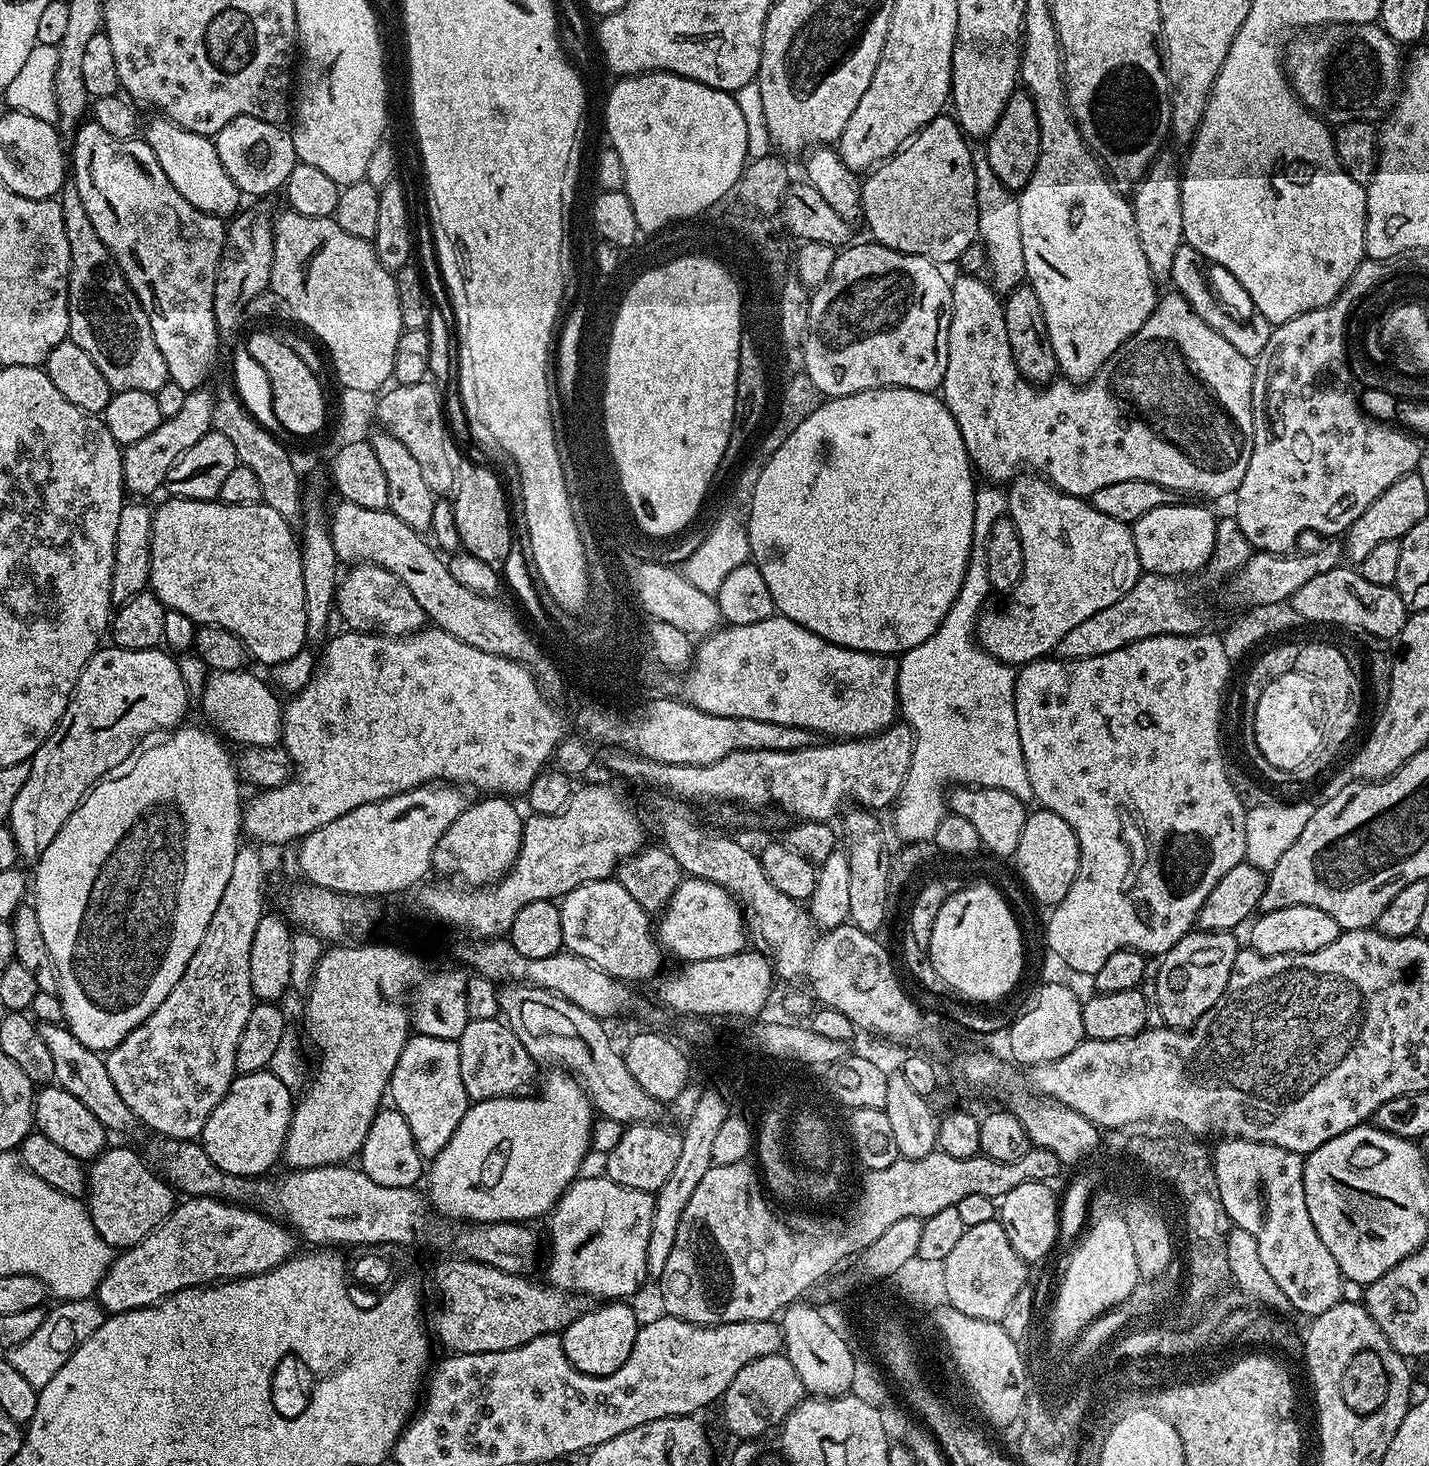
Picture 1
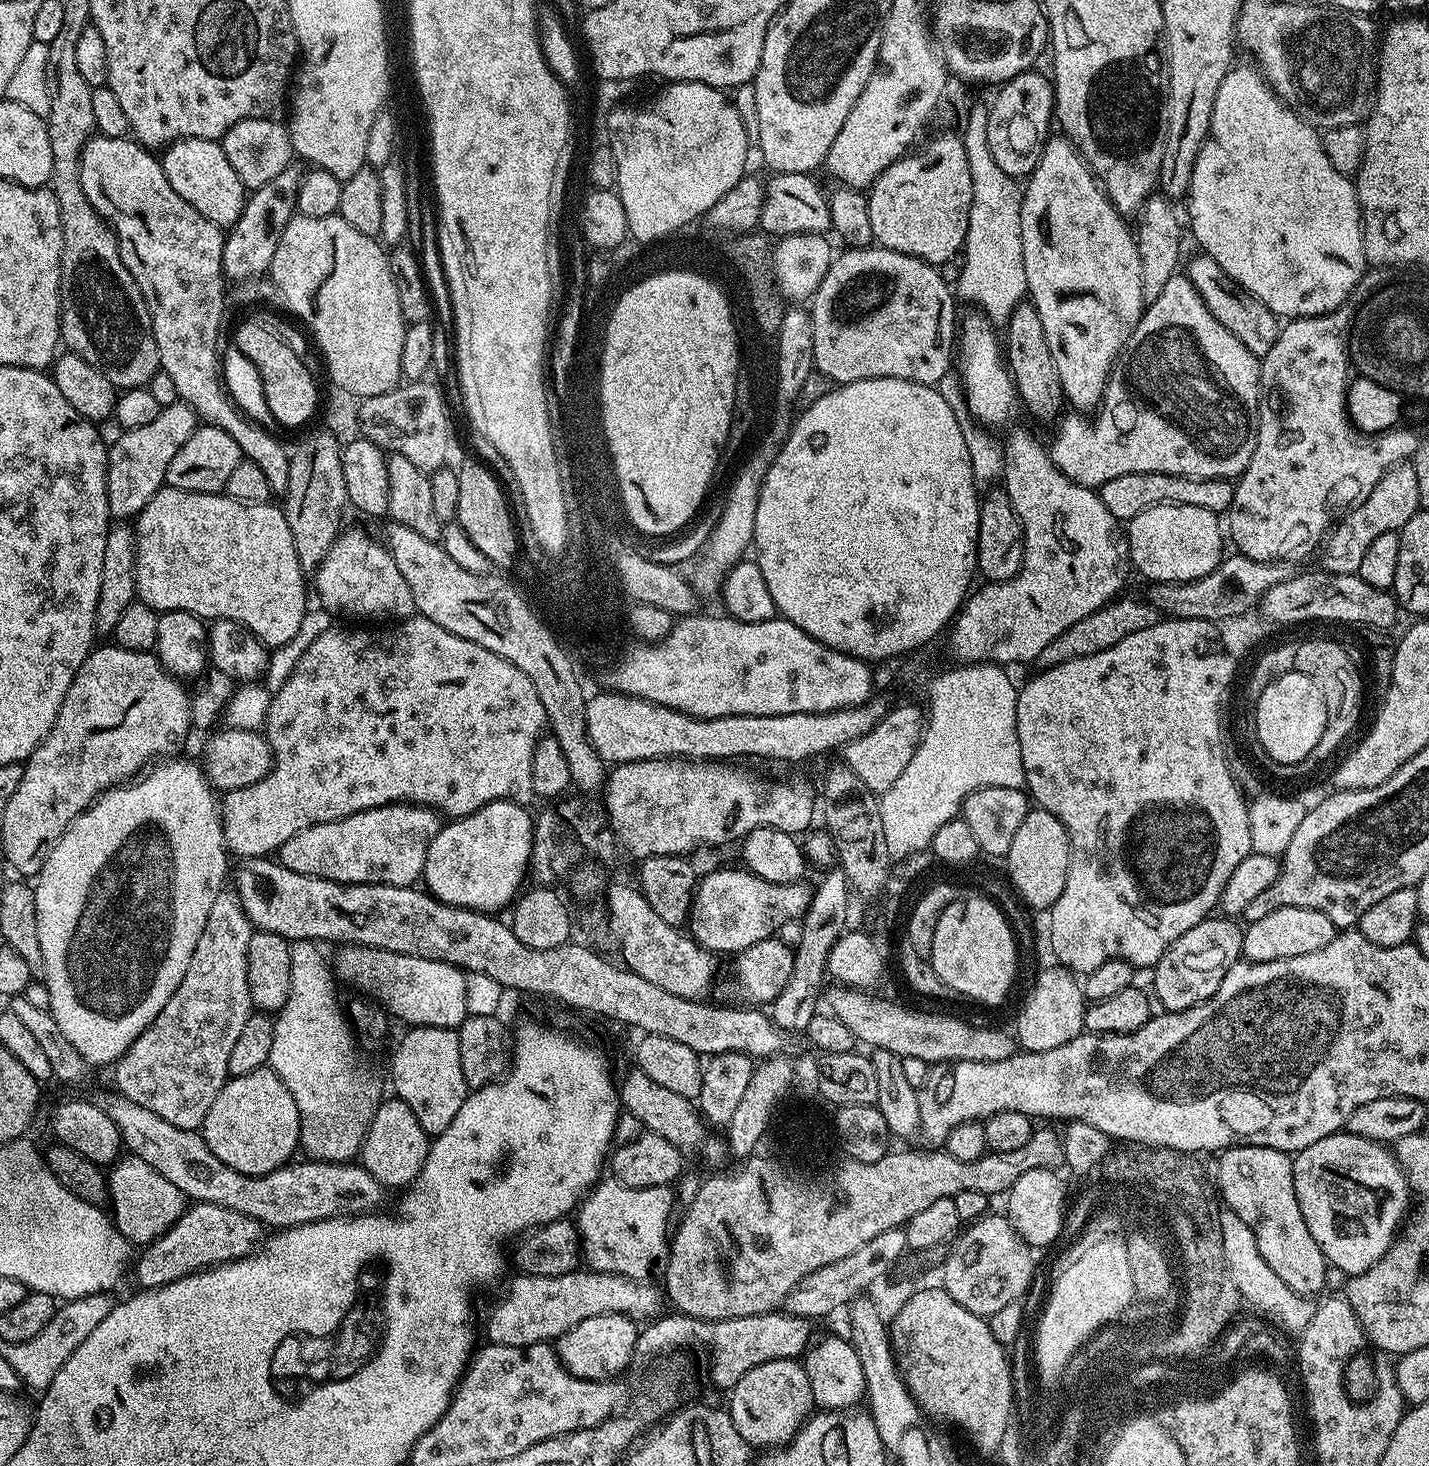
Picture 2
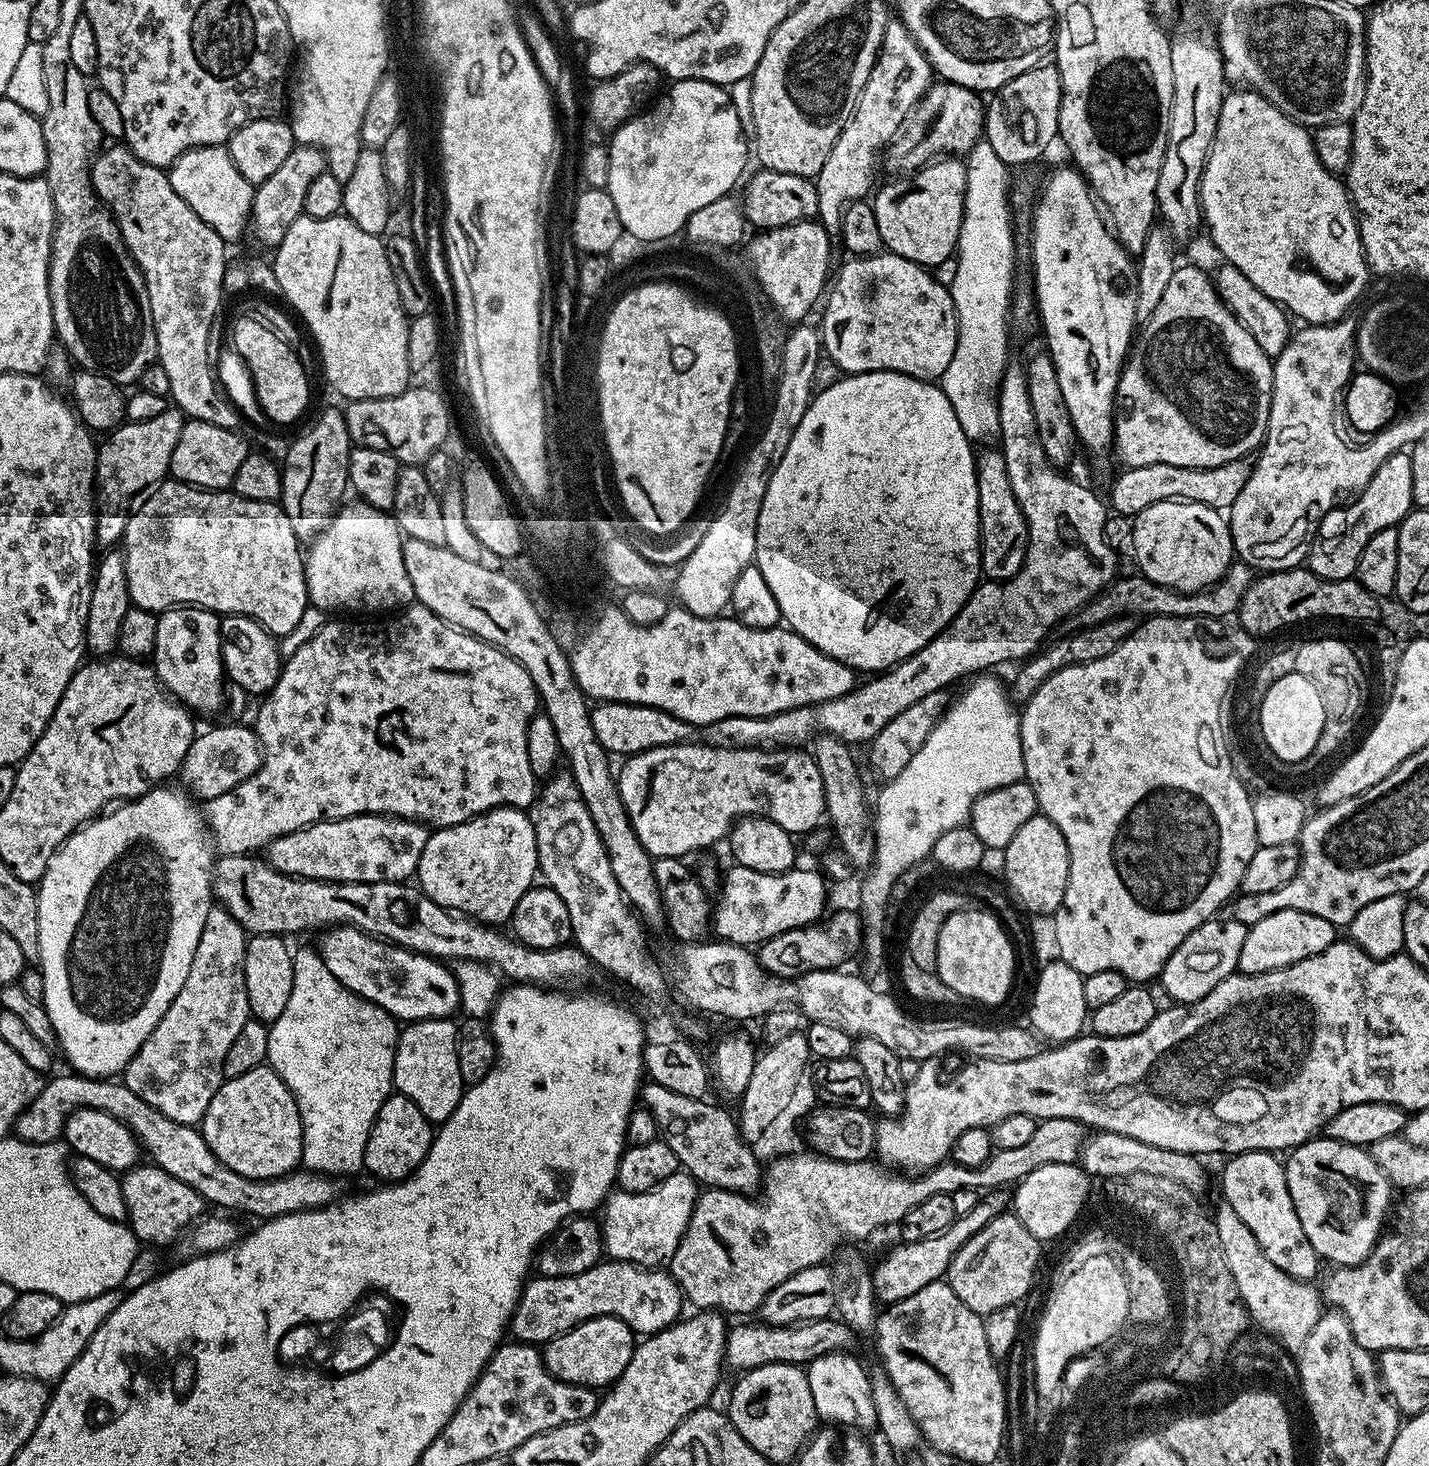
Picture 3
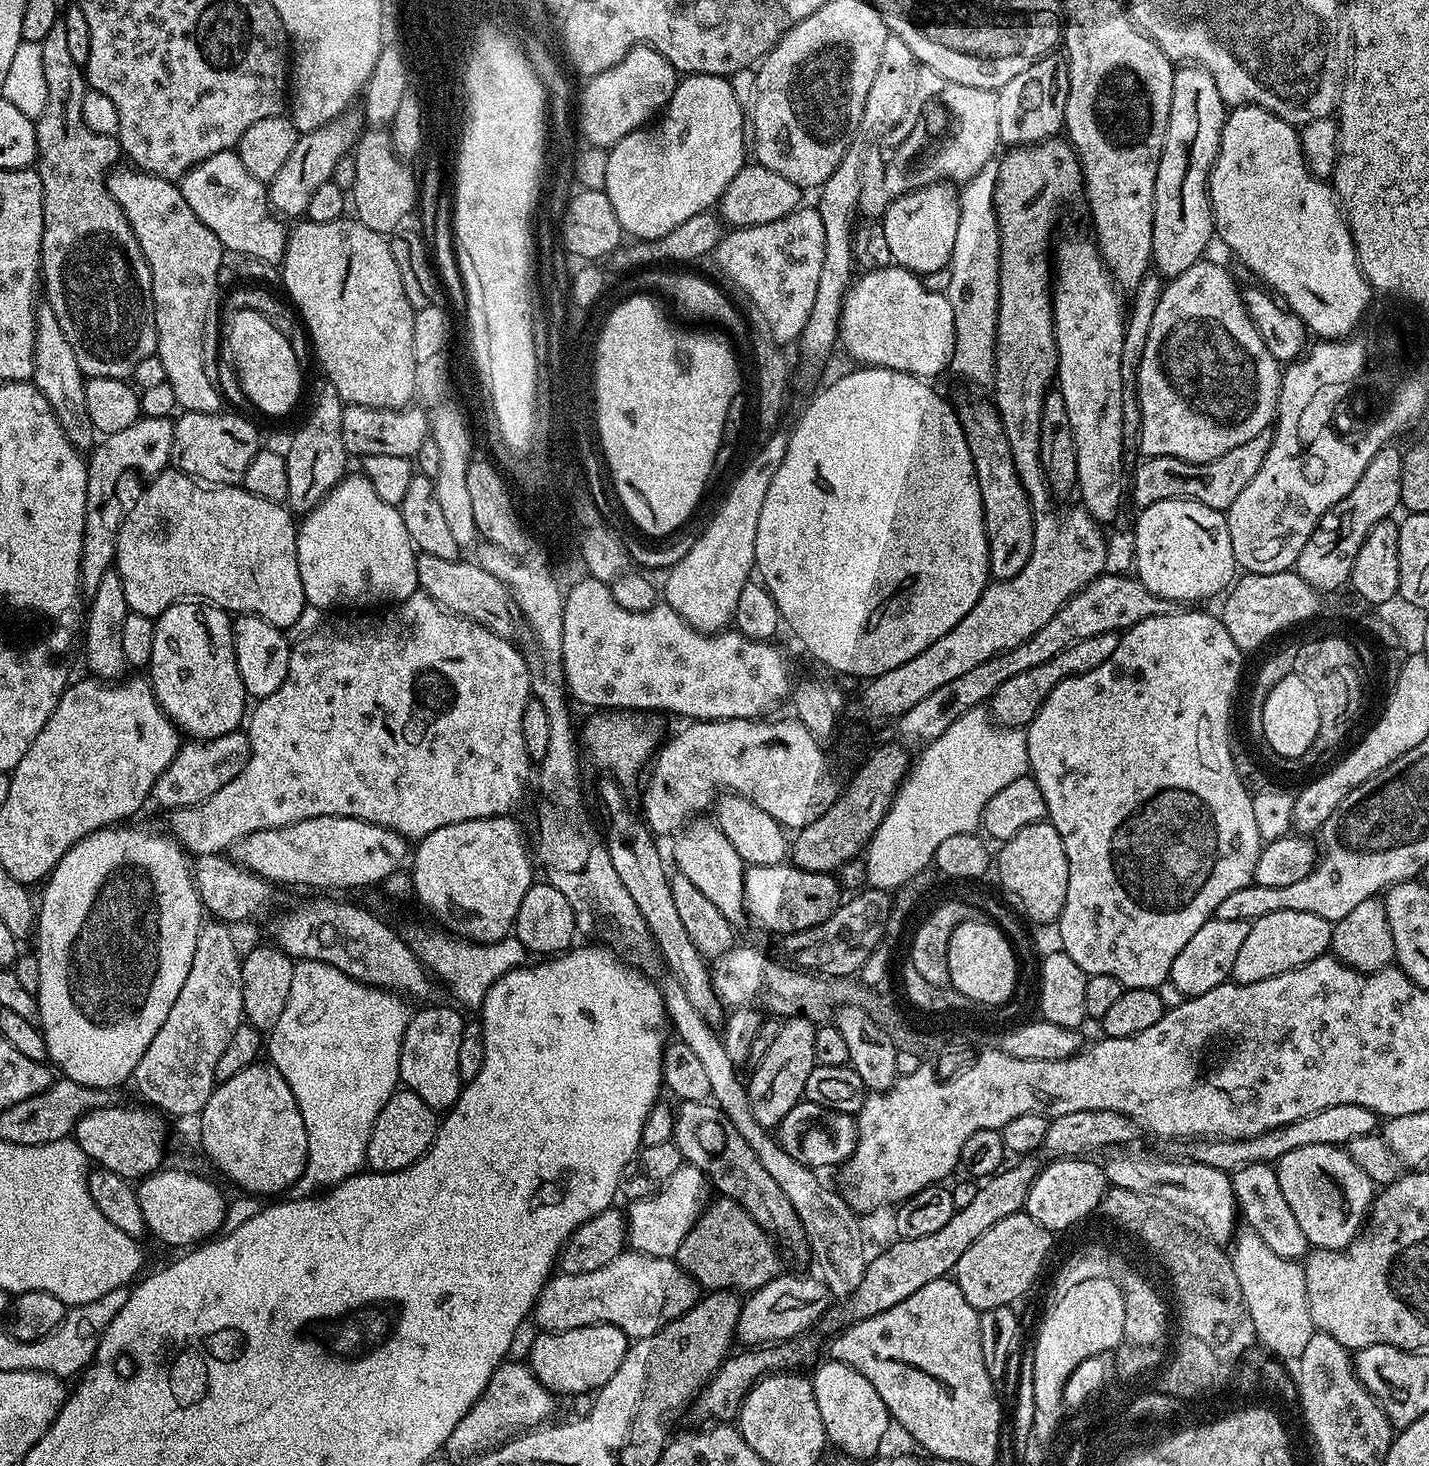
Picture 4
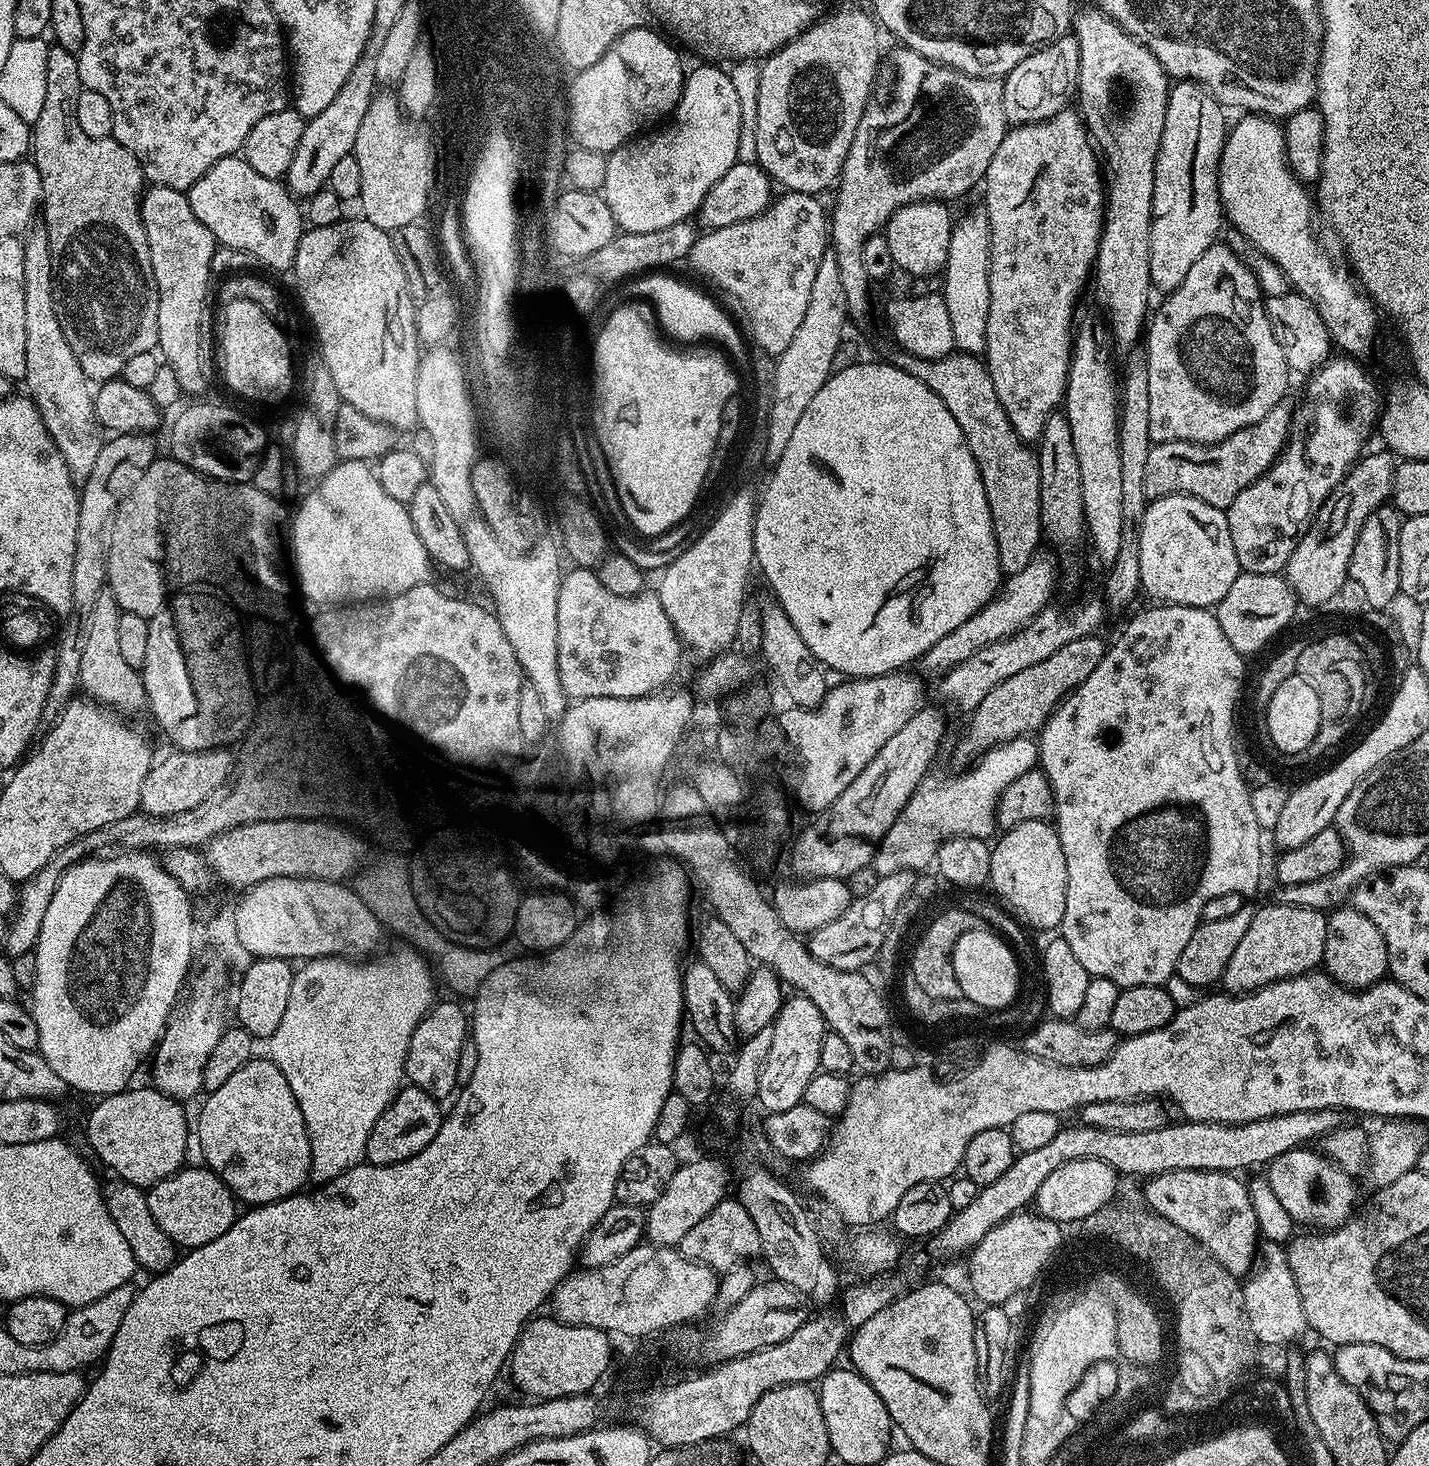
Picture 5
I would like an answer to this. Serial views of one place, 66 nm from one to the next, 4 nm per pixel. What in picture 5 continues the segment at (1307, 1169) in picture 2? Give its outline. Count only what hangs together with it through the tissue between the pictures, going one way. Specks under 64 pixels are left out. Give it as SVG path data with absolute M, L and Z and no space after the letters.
M1301 1146L1271 1160L1266 1165L1266 1179L1278 1202L1286 1206L1286 1214L1290 1214L1297 1225L1312 1224L1308 1226L1331 1230L1346 1223L1349 1216L1353 1215L1357 1207L1357 1181L1346 1175L1327 1156L1316 1150L1311 1152L1310 1149L1311 1147Z

